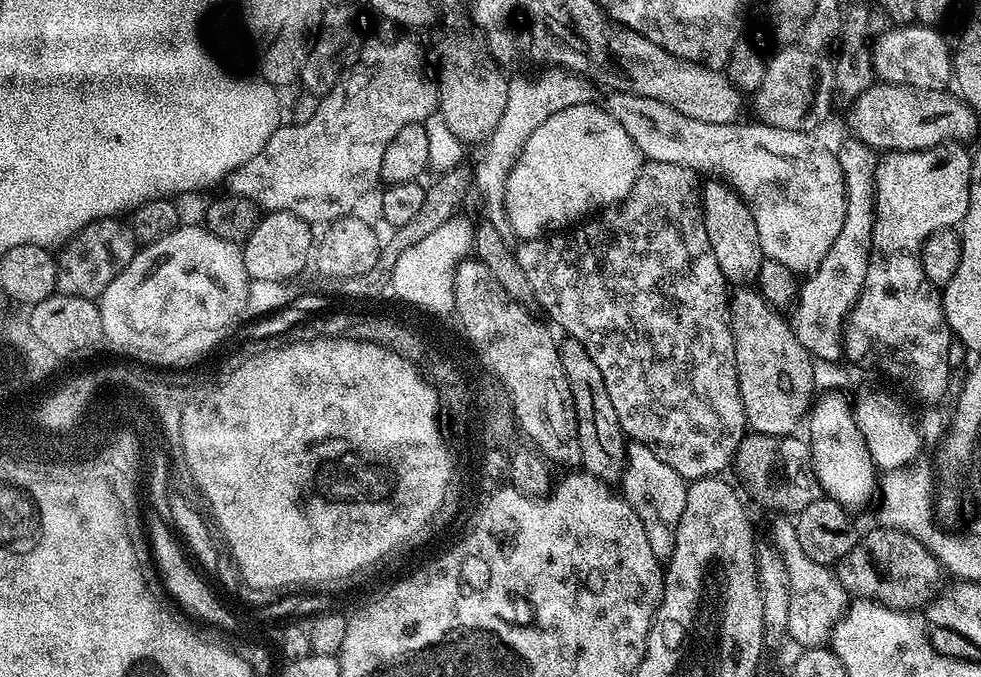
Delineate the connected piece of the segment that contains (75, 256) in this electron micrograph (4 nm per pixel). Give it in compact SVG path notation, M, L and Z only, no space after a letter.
M105 218L87 224L59 249L56 269L58 282L56 290L59 295L96 300L122 274L122 270L136 257L138 239L132 232L131 223L120 218Z

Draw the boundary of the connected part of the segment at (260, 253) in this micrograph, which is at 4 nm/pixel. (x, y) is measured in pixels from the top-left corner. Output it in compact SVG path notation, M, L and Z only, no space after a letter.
M268 212L257 219L254 230L242 245L249 281L290 280L309 267L314 256L313 225L289 212Z

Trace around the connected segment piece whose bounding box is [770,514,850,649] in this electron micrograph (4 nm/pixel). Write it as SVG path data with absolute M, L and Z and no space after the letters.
M780 514L780 517L773 522L772 528L771 543L780 552L790 580L787 635L791 639L796 639L798 643L804 644L800 646L805 649L823 645L829 639L833 625L844 615L850 603L849 593L841 584L841 577L829 565L814 562L814 558L810 558L810 554L802 550L802 545L798 543L795 519Z

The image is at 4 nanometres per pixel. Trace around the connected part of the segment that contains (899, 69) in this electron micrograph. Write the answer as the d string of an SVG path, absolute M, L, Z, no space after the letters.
M933 25L894 26L871 45L873 75L886 84L905 84L923 92L945 91L952 82L952 48Z

